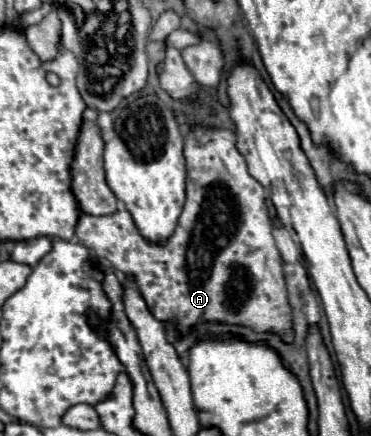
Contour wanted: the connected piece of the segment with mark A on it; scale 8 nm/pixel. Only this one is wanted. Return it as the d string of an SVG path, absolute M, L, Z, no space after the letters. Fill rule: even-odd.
M195 126L195 128L191 128L189 132L187 132L187 138L185 138L185 160L187 160L187 202L185 202L185 206L183 206L183 212L181 212L181 216L179 216L179 224L177 224L177 228L175 228L175 232L173 232L173 236L167 240L167 244L165 246L159 246L159 244L151 244L151 242L147 242L141 234L139 234L139 230L137 230L137 226L135 226L135 222L133 222L133 218L131 218L131 214L121 206L115 214L109 214L109 216L91 216L91 214L83 214L81 218L79 218L79 224L77 224L77 238L81 240L81 244L85 244L97 258L99 256L103 256L103 258L107 258L119 272L125 272L125 274L133 274L133 278L135 278L135 282L137 282L137 286L139 286L139 290L141 290L141 294L143 294L143 298L145 298L145 302L147 302L147 306L149 306L149 310L153 312L153 316L157 318L157 320L161 320L161 322L177 322L177 330L179 332L187 332L189 330L189 326L193 326L197 320L199 322L203 322L203 320L219 320L219 322L227 322L227 324L241 324L241 326L249 326L249 328L253 328L255 332L265 332L265 330L271 330L271 332L277 332L285 342L291 342L293 340L293 336L291 336L291 306L287 304L287 288L285 288L285 284L283 284L283 260L281 260L281 254L279 254L279 250L277 250L277 246L275 246L275 240L273 240L273 234L271 234L271 228L273 228L273 224L271 224L271 218L269 218L269 214L267 214L267 204L265 204L265 192L263 192L263 186L247 172L247 164L245 164L245 158L239 154L239 150L235 148L235 134L231 132L231 130L223 130L223 128L203 128L203 126Z

